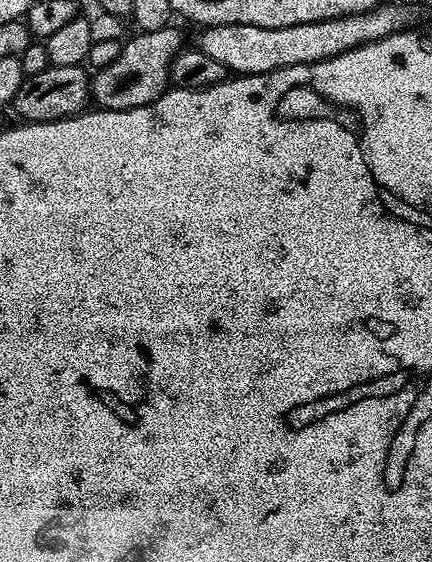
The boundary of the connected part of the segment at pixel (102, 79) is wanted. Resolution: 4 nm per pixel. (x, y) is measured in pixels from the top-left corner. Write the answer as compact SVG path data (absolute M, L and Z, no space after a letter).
M174 25L166 26L163 30L157 32L136 33L136 38L128 37L122 43L120 55L112 63L105 64L104 67L96 69L91 78L91 96L96 107L105 110L128 110L129 108L141 108L148 106L150 102L157 101L171 82L171 67L178 54L184 49L183 34L175 30Z

